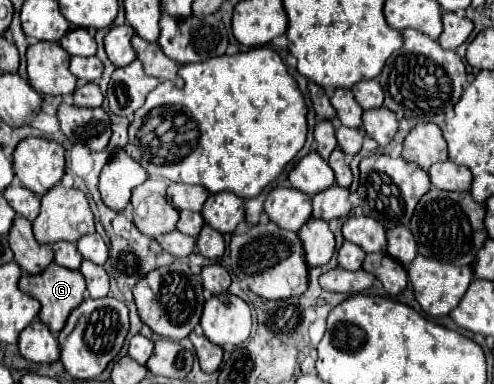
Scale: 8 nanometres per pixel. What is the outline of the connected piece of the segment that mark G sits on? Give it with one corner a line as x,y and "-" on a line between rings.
50,264
46,270
42,270
40,274
36,276
30,276
30,274
24,274
20,278
20,290
30,294
32,298
36,298
40,302
40,320
52,330
52,334
58,334
68,318
68,314
84,300
84,292
86,292
86,282
84,282
84,276
78,272
78,270
68,270
68,268
62,268
58,264

